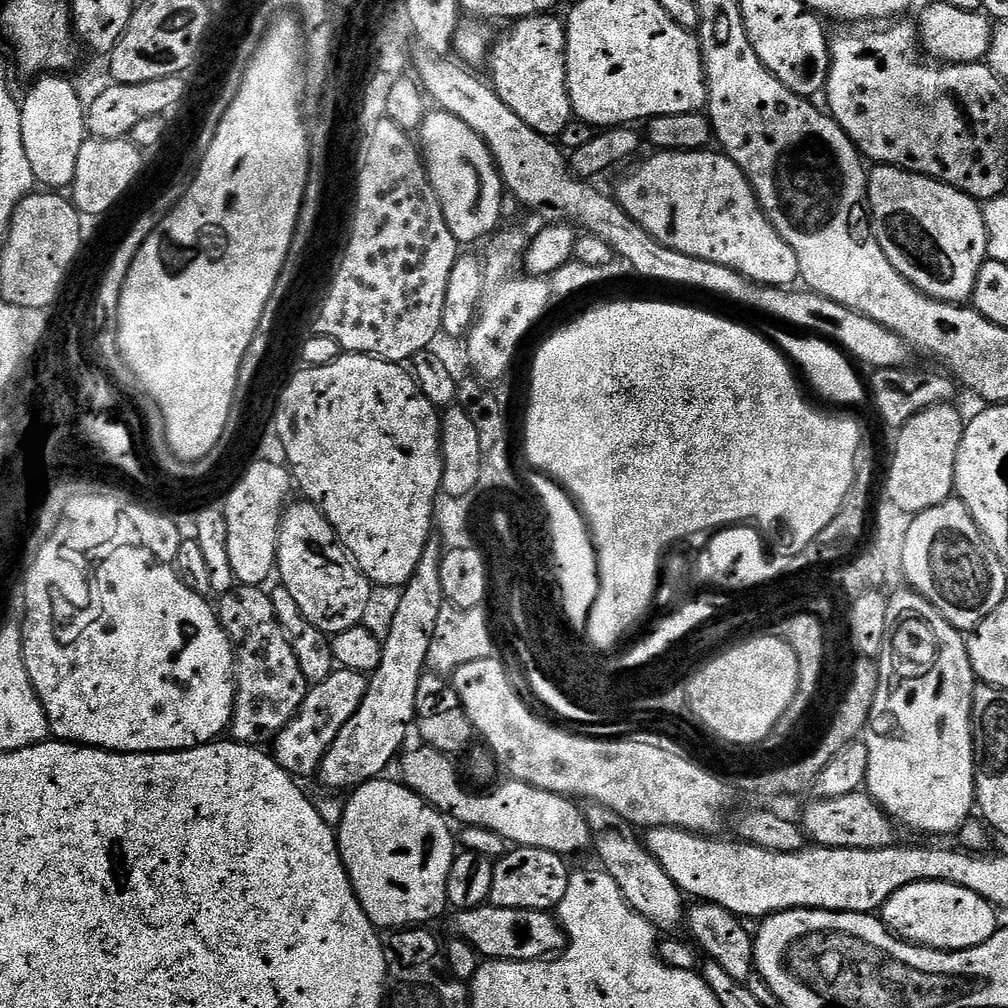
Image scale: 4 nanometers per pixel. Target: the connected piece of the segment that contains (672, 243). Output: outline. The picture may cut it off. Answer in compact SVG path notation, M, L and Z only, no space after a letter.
M701 150L698 152L662 152L640 164L614 191L614 199L620 207L642 226L662 246L670 246L670 250L678 250L682 254L690 254L694 258L706 258L706 262L718 262L722 266L730 266L747 280L759 284L767 284L770 288L787 288L800 280L798 270L798 254L790 250L790 246L774 230L774 226L766 218L760 208L758 198L750 186L750 182L742 174L742 170L734 161L725 156L723 151Z

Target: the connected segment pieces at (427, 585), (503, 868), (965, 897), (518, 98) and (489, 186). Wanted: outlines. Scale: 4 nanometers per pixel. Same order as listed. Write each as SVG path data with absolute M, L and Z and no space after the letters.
M434 532L428 537L426 547L419 560L418 570L412 575L408 584L401 591L402 596L392 626L387 636L382 640L382 658L375 671L369 675L366 696L353 718L339 731L337 738L330 746L330 750L320 763L317 779L321 784L330 789L327 791L338 794L340 790L354 790L368 780L381 777L390 764L395 761L403 746L408 732L412 730L416 720L416 692L421 676L425 673L428 661L430 641L434 636L435 623L438 622L439 611L445 604L444 591L441 584L441 559L446 551L446 540L442 534Z
M513 847L493 863L488 904L506 910L547 912L559 909L562 898L566 898L570 875L568 864L569 861L565 857L550 850Z
M918 882L902 886L902 890L895 892L882 909L882 919L888 931L910 944L943 952L961 952L989 940L998 927L996 915L997 909L974 894L974 890L946 882Z
M545 14L543 16L527 16L524 20L515 21L512 28L504 37L499 37L498 42L493 43L492 51L486 61L486 68L492 71L490 83L495 88L498 98L530 126L538 134L549 138L559 138L562 130L574 118L568 83L566 82L566 38L568 29L565 21L556 17L556 14Z
M432 110L420 124L418 144L422 149L424 167L428 169L428 177L442 206L446 226L450 226L450 234L454 234L462 246L491 237L501 223L502 181L483 138L474 134L462 118Z

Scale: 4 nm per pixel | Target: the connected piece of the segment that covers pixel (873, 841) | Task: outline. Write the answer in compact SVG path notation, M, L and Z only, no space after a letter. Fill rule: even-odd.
M867 791L846 794L846 798L813 799L811 803L812 805L804 812L802 831L805 837L810 838L813 845L822 848L874 850L890 848L897 843L898 836L896 836L894 821L885 815L883 809L877 807L876 801L868 795Z

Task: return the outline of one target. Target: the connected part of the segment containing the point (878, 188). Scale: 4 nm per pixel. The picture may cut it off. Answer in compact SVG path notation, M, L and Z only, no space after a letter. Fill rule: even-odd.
M876 166L868 172L868 210L872 222L872 233L876 236L878 246L882 246L886 258L890 258L890 266L894 266L894 270L898 270L898 274L902 274L902 278L911 282L919 292L925 292L927 296L933 296L936 300L945 300L948 304L964 304L971 301L974 282L978 278L978 270L988 259L984 210L977 201L973 200L971 196L967 196L966 193L960 192L954 186L942 183L941 180L931 180L928 176L919 176L917 172L904 172L900 168Z

